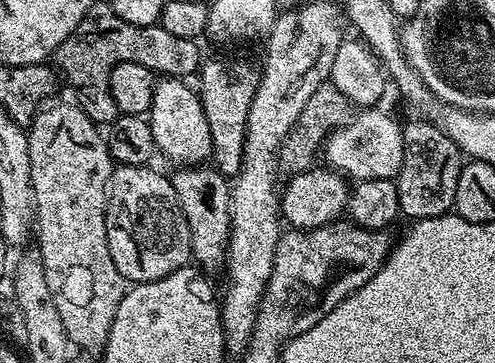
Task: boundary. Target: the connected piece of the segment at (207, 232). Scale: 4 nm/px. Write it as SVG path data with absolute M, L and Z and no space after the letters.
M209 163L181 167L176 172L177 174L172 174L171 180L183 215L187 219L187 227L191 231L192 260L205 271L224 270L229 248L229 224L231 223L230 182L218 168Z

